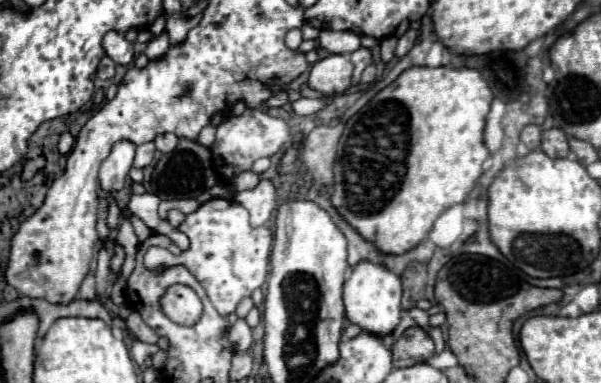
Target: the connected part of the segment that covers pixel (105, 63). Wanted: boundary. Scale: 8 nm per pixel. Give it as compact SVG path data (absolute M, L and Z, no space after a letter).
M103 57L99 67L97 67L97 77L99 79L111 79L115 75L115 63L109 57Z

